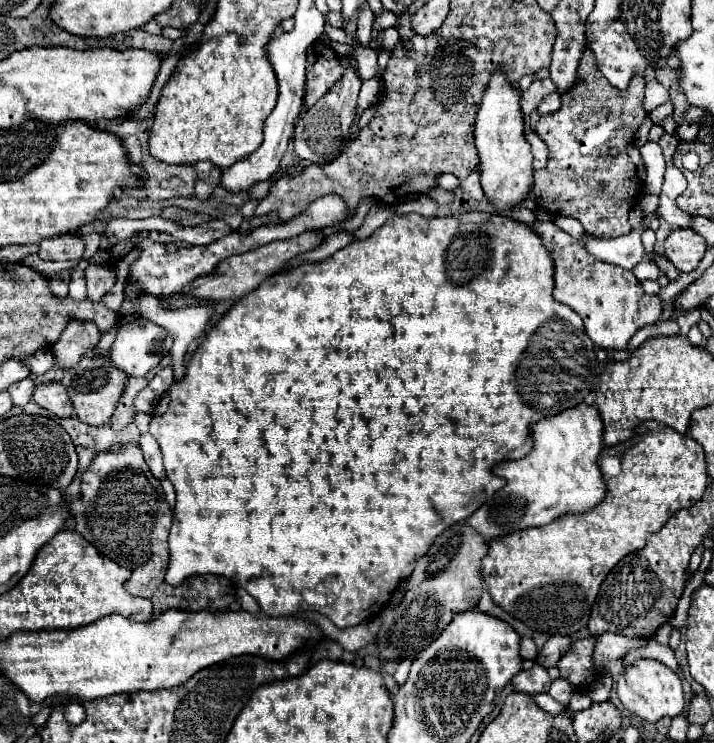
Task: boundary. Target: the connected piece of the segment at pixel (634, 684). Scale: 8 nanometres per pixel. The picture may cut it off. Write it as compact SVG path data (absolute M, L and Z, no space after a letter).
M637 659L627 665L617 679L617 697L633 715L645 719L647 723L657 723L663 717L675 717L685 707L679 675L655 659Z

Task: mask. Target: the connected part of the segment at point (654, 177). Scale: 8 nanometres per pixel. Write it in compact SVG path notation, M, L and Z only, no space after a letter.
M647 141L643 147L639 147L639 151L641 151L641 157L643 157L645 167L647 167L645 189L651 195L659 195L661 185L663 185L663 173L665 173L663 151L661 151L659 143L655 143L655 141Z

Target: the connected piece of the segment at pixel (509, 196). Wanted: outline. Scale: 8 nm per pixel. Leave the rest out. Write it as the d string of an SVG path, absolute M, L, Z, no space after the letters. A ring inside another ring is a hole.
M499 69L491 75L475 119L475 147L481 161L479 173L487 199L499 209L499 213L519 205L533 187L533 155L531 145L525 139L521 91L511 81L507 81L507 75Z

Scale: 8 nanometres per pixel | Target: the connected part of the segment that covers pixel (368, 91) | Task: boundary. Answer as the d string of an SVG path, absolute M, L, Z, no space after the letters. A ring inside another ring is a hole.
M369 79L369 81L363 81L363 87L361 87L361 93L359 93L359 107L361 109L367 109L371 105L377 103L381 95L381 79Z

